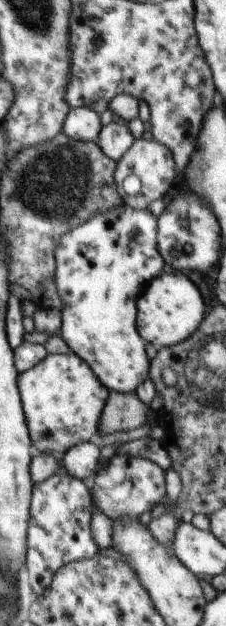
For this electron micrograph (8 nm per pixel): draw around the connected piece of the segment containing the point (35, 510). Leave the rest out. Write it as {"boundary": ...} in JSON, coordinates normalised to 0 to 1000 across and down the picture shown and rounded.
{"boundary":[[[265,746],[239,759],[146,773],[133,829],[124,831],[124,880],[115,909],[142,944],[173,952],[217,939],[243,915],[327,896],[416,890],[442,874],[416,867],[398,832],[407,832],[407,794],[358,765],[310,762]]]}

